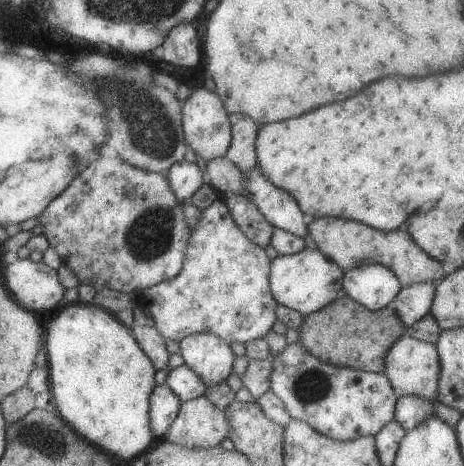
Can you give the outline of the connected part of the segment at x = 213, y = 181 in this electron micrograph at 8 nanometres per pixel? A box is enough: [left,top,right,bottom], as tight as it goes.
[206,156,244,197]

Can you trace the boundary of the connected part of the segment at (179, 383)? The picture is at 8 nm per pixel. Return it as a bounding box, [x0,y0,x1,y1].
[165,365,208,402]

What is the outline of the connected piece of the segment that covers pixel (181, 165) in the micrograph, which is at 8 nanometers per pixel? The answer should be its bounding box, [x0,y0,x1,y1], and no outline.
[166,159,205,202]

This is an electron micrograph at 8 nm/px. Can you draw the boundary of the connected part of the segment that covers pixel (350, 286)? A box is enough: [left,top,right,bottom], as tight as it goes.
[342,263,402,311]

